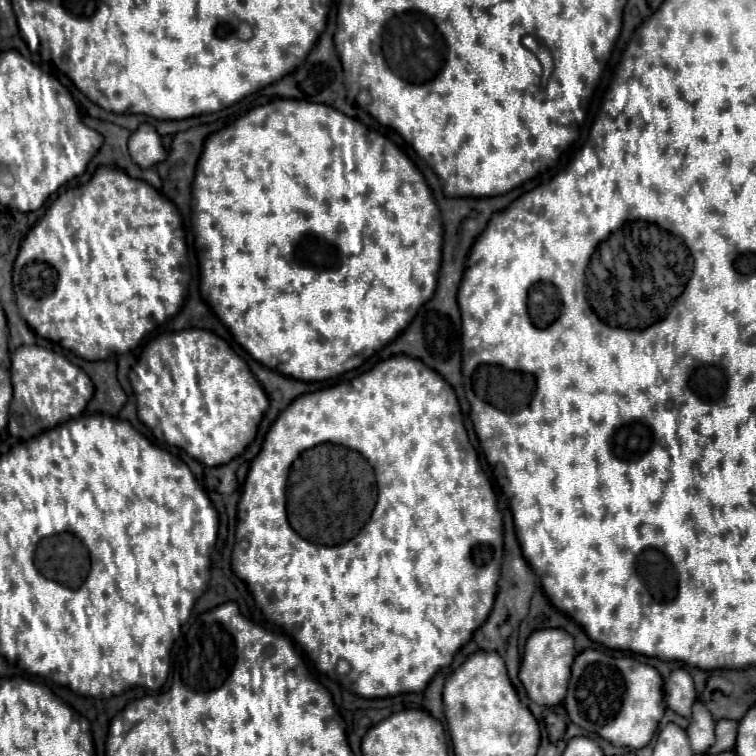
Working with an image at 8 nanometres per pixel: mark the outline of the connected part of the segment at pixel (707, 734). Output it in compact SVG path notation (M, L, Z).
M696 701L692 707L692 721L688 727L688 737L692 743L692 751L696 755L704 753L714 743L714 719L704 703Z

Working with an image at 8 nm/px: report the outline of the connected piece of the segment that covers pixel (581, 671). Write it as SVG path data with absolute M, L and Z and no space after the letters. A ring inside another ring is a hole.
M596 649L582 651L572 665L570 691L564 707L572 723L596 733L616 747L642 749L654 737L658 721L666 711L660 673L626 655L608 655Z

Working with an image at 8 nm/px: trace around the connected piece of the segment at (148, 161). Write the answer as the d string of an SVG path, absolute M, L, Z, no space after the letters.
M142 123L138 131L132 133L128 141L128 151L132 161L142 169L148 169L166 159L166 151L162 147L162 139L158 131L148 123Z

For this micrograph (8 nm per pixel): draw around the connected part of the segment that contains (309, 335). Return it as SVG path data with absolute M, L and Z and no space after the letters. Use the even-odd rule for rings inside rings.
M274 99L262 107L250 109L230 127L210 135L198 161L192 194L194 245L204 281L200 283L200 295L230 329L234 339L256 361L272 371L278 371L280 375L300 381L326 381L360 367L378 349L394 341L414 319L418 309L434 295L442 257L442 219L424 177L390 139L370 131L358 119L354 121L328 105L296 99Z

